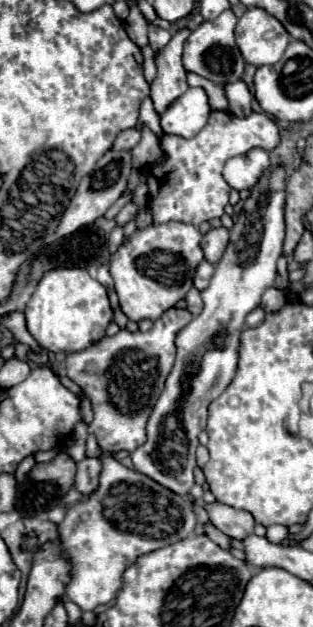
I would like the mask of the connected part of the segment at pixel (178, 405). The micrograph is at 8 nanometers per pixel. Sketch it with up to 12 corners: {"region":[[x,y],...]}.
{"region":[[267,171],[203,297],[133,467],[185,495],[243,321],[275,285],[285,171]]}

